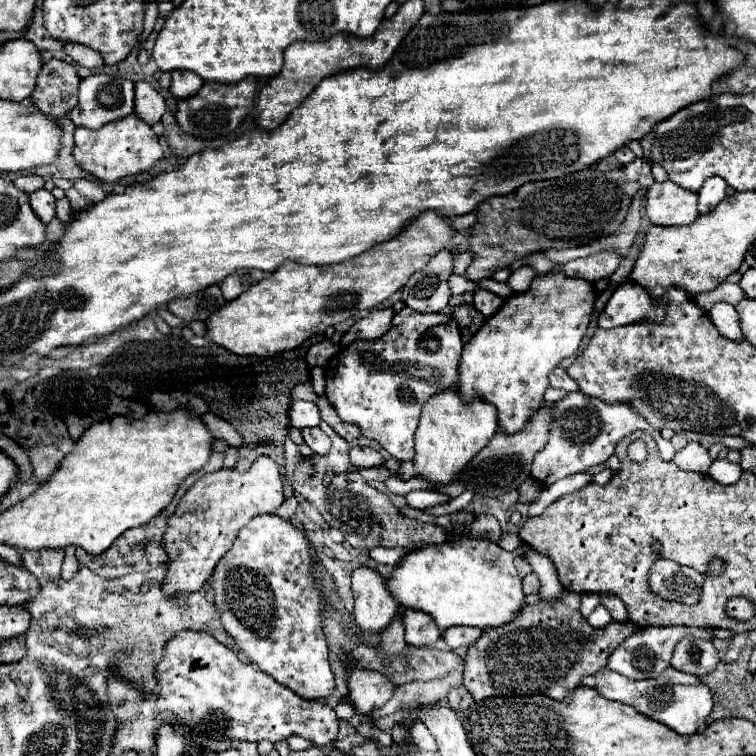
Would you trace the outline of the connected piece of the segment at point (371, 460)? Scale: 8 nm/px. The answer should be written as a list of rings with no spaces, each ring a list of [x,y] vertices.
[[[354,446],[350,450],[350,462],[358,470],[362,470],[362,468],[380,468],[384,464],[384,458],[380,456],[378,450],[374,450],[370,446]]]

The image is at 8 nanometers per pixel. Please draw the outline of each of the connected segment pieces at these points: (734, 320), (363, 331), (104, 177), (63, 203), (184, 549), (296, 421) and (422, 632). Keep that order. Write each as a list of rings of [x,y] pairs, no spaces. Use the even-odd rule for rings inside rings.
[[[718,302],[710,312],[708,316],[712,318],[712,322],[716,324],[718,332],[728,338],[728,340],[734,340],[734,342],[740,342],[740,340],[746,340],[744,338],[744,332],[740,330],[740,318],[736,314],[736,308],[732,304],[726,304],[726,302]]]
[[[392,308],[370,312],[366,318],[358,320],[358,322],[342,336],[340,348],[350,346],[354,340],[360,340],[360,338],[364,338],[364,340],[366,340],[366,338],[380,338],[380,334],[388,332],[390,322],[392,322],[392,316],[394,316],[394,310],[392,310]]]
[[[130,114],[128,118],[118,118],[116,122],[108,122],[108,126],[102,126],[100,130],[76,128],[74,140],[76,164],[92,176],[100,178],[102,182],[116,182],[124,176],[150,170],[164,156],[152,126],[148,126],[136,114]]]
[[[60,198],[56,200],[56,216],[60,222],[68,222],[70,220],[70,214],[72,214],[72,208],[70,208],[70,202],[66,198]]]
[[[260,456],[246,472],[218,470],[204,474],[178,502],[176,512],[168,518],[160,546],[168,554],[168,570],[162,582],[166,596],[196,592],[210,578],[218,560],[230,550],[238,530],[258,514],[274,514],[282,504],[282,476],[278,464]]]
[[[294,402],[290,406],[290,424],[294,428],[318,426],[320,424],[320,410],[314,402]]]
[[[404,610],[402,622],[410,646],[432,646],[442,636],[432,618],[420,610]]]

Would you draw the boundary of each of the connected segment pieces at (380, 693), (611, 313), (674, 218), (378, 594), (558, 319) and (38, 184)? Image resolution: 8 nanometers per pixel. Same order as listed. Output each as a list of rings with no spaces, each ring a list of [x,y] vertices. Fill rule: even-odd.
[[[360,668],[352,672],[348,686],[354,708],[364,716],[370,716],[374,710],[382,708],[392,698],[394,692],[394,686],[388,678],[384,678],[378,672],[360,670]]]
[[[622,282],[616,286],[610,302],[598,318],[600,328],[616,328],[638,320],[660,320],[658,310],[650,304],[648,292],[636,282]]]
[[[654,182],[646,192],[646,214],[652,224],[656,226],[678,226],[678,224],[692,224],[698,218],[698,194],[686,192],[684,188],[676,186],[674,182]]]
[[[356,568],[352,572],[354,618],[364,634],[384,632],[398,614],[398,604],[386,590],[386,580],[370,568]]]
[[[560,268],[536,276],[530,282],[530,288],[520,294],[512,294],[504,300],[502,308],[484,320],[480,330],[470,338],[470,342],[464,346],[460,370],[458,370],[458,388],[464,398],[472,400],[474,396],[482,396],[482,400],[494,404],[498,408],[498,420],[500,428],[504,432],[516,432],[522,430],[526,420],[542,406],[544,402],[544,390],[548,384],[548,374],[566,358],[576,354],[584,334],[590,328],[592,316],[594,316],[594,304],[596,304],[598,292],[592,282],[582,278],[568,278]]]
[[[16,176],[12,182],[16,188],[20,188],[26,194],[32,194],[32,192],[44,188],[44,178],[40,178],[40,176]]]

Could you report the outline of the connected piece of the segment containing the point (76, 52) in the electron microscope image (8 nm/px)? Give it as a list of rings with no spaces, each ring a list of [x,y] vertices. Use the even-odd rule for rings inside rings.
[[[66,44],[64,46],[66,54],[80,66],[86,68],[98,68],[104,64],[104,60],[100,58],[100,54],[96,54],[96,50],[88,50],[88,46],[80,46],[80,44]]]

